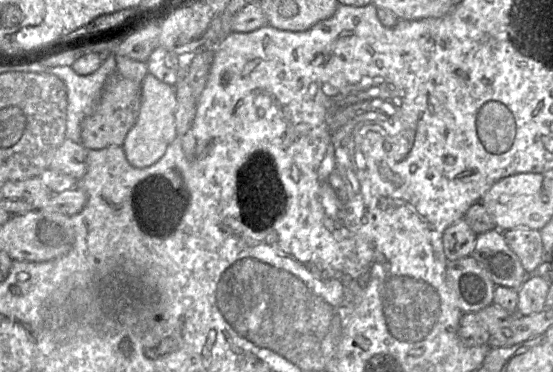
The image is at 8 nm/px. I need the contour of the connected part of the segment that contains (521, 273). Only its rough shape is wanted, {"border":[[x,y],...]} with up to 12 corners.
{"border":[[499,229],[478,234],[470,256],[496,286],[528,278]]}

